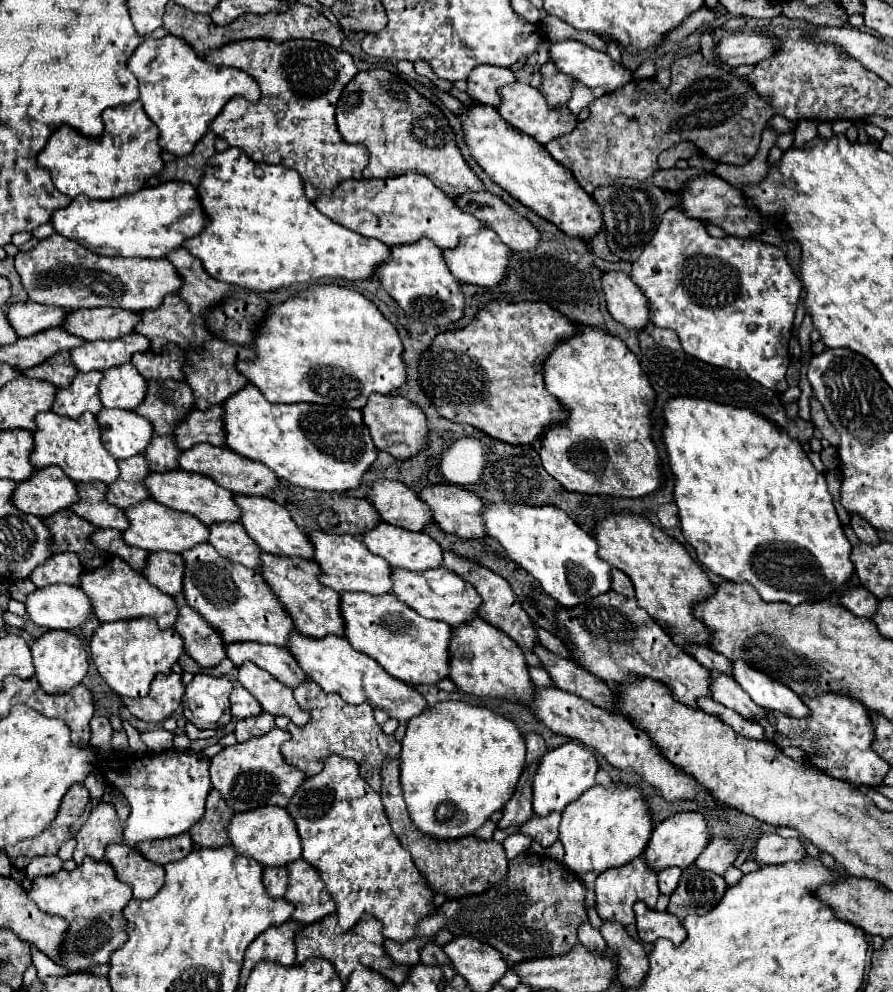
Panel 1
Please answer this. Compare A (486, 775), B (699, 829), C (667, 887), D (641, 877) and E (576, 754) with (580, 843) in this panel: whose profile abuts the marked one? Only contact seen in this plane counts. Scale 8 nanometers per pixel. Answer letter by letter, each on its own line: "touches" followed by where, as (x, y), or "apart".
A: apart
B: touches (649, 840)
C: apart
D: touches (621, 865)
E: touches (578, 797)

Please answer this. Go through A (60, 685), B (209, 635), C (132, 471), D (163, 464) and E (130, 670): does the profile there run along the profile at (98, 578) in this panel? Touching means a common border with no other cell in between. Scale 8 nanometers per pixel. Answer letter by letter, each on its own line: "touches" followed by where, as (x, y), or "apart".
A: apart
B: touches (177, 611)
C: apart
D: apart
E: touches (139, 617)

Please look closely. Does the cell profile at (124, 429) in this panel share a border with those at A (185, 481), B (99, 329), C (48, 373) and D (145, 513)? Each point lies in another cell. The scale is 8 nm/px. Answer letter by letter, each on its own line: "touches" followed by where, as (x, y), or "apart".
A: apart
B: apart
C: apart
D: apart

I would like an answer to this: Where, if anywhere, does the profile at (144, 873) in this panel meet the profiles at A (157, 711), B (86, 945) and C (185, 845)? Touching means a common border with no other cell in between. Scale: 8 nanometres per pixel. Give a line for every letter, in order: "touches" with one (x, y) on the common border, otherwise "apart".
A: apart
B: touches (119, 878)
C: touches (147, 858)

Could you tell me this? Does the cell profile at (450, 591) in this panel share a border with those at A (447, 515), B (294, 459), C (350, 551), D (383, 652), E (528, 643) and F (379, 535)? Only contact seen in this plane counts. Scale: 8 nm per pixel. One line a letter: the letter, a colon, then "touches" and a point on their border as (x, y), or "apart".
A: apart
B: apart
C: touches (391, 580)
D: touches (417, 611)
E: touches (468, 582)
F: touches (414, 571)

